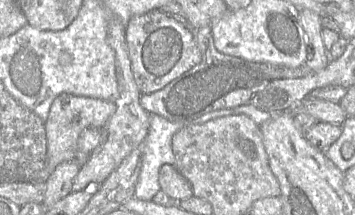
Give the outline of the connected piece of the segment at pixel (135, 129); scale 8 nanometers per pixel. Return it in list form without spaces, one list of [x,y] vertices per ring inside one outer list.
[[[115,16],[109,17],[106,40],[115,53],[118,83],[118,95],[114,100],[116,110],[103,129],[102,142],[80,167],[73,181],[72,192],[82,190],[90,183],[101,185],[134,149],[142,147],[148,133],[150,114],[140,104],[141,92],[135,83],[131,69],[131,61],[125,40],[125,25]]]

